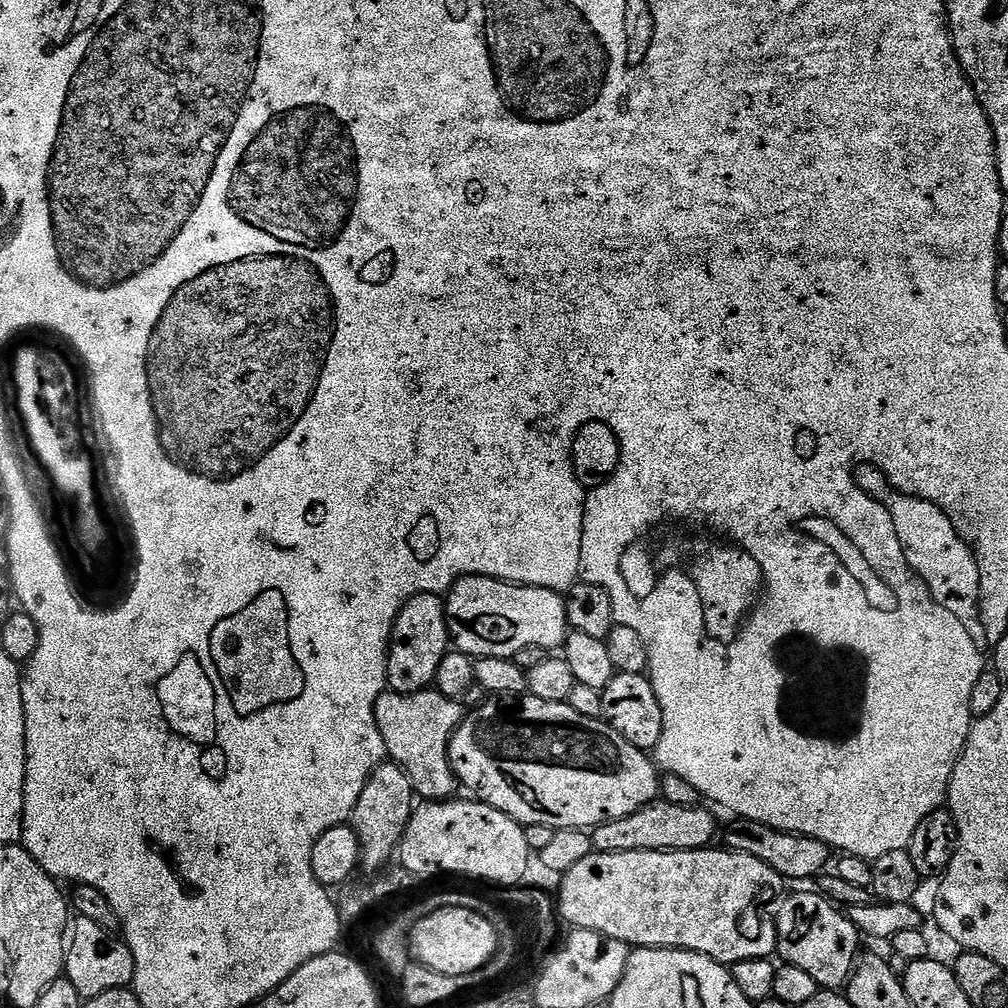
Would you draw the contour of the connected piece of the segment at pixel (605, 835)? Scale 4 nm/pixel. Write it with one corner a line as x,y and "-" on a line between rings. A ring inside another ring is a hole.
663,798
646,805
642,810
614,822
599,824
591,829
592,847
597,852
692,852
696,848
707,848
717,839
716,820
704,809
704,806
674,806

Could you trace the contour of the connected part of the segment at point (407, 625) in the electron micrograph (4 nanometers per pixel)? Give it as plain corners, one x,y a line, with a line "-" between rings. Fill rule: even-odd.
418,594
402,606
392,627
392,639
388,641
388,688
402,694
429,691
436,683
438,666
442,666
442,658
450,650
448,635
448,617
444,615
444,600
434,594

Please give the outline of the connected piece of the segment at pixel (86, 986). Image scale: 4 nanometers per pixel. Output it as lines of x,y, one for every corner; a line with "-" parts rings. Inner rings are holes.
77,915
70,924
70,935
64,949
64,976
74,982
78,994
84,999
98,998
106,990
118,990
132,984
134,954
119,935
108,932
88,918

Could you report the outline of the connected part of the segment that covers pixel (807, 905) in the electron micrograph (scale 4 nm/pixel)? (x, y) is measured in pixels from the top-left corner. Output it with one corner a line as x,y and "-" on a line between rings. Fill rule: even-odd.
819,891
796,892
785,904
779,905
776,914
776,946
778,956
781,956
779,959
790,966
798,966
798,970
806,970
810,978
818,982
821,990
840,990
851,980
861,955
860,940
862,941
862,933
854,926
852,919

